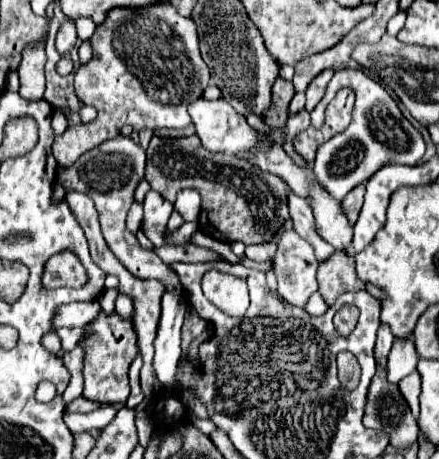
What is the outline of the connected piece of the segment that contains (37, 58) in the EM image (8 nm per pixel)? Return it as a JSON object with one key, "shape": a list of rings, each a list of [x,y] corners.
{"shape":[[[44,44],[34,46],[34,50],[26,50],[22,54],[22,66],[18,68],[20,80],[20,90],[18,94],[26,100],[42,100],[45,91],[46,54],[44,54]]]}

